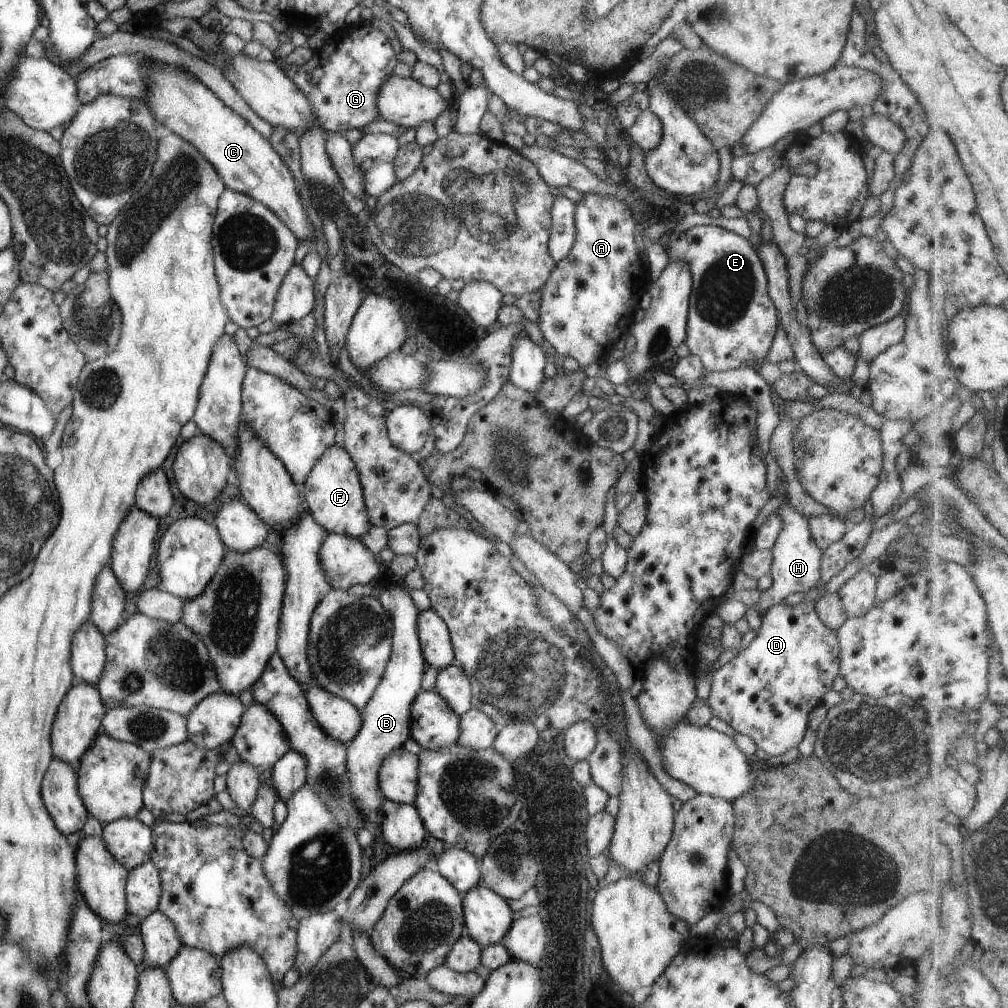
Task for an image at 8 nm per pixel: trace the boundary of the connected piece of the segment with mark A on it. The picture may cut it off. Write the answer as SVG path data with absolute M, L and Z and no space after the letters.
M584 194L583 199L576 203L574 218L576 240L572 250L564 260L556 263L550 278L540 288L542 304L538 323L543 338L550 342L561 357L572 356L579 362L580 368L591 372L603 367L616 342L625 337L635 323L634 314L639 309L640 297L648 291L650 278L647 265L638 258L635 218L624 202L614 196Z

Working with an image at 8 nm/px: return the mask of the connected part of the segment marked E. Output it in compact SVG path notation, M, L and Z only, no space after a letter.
M696 225L684 232L671 231L666 242L669 260L688 264L692 274L685 344L692 355L698 356L707 371L759 369L770 352L778 326L777 310L769 295L764 263L748 239L719 226Z

